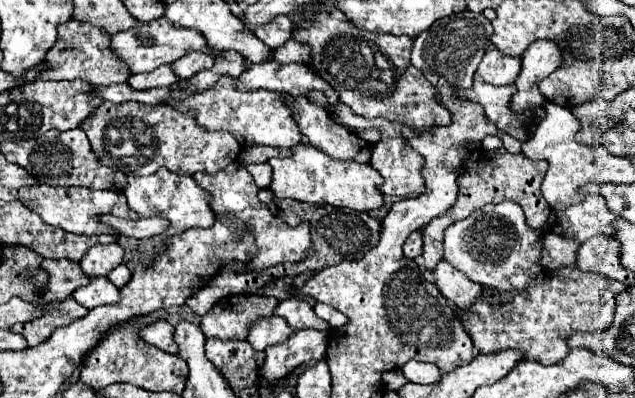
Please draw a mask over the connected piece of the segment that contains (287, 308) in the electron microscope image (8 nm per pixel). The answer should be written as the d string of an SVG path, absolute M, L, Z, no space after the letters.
M299 297L281 301L275 309L275 315L283 317L287 321L287 325L291 325L291 329L295 329L295 331L299 331L299 329L319 329L319 331L329 329L327 321L319 319L313 313L313 307Z

